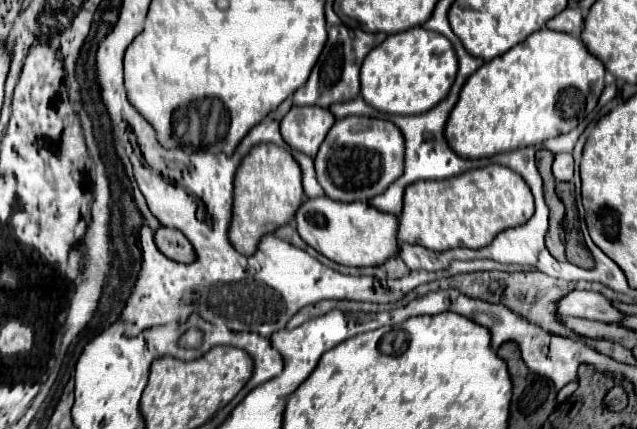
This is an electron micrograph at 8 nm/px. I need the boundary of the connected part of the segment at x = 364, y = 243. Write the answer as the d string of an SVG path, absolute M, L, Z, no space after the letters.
M328 196L322 198L308 198L296 212L296 230L302 236L306 244L310 244L316 252L322 256L344 264L344 266L382 266L390 258L396 258L400 254L400 242L396 238L398 230L398 216L394 214L384 214L382 210L376 210L368 202L336 202L330 200Z

